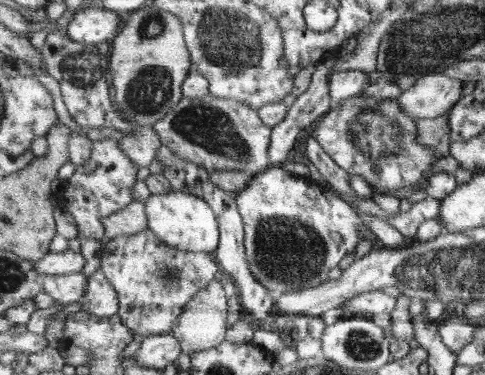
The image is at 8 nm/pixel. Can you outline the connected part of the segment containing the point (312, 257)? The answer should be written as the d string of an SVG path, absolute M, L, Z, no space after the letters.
M282 164L267 167L263 173L252 177L250 184L236 193L236 199L245 223L247 261L255 279L259 279L259 283L263 283L271 291L271 295L275 295L275 299L280 298L283 293L319 287L321 283L329 281L329 271L337 267L345 255L355 253L361 238L368 239L371 243L379 239L349 203L310 177L288 173Z

